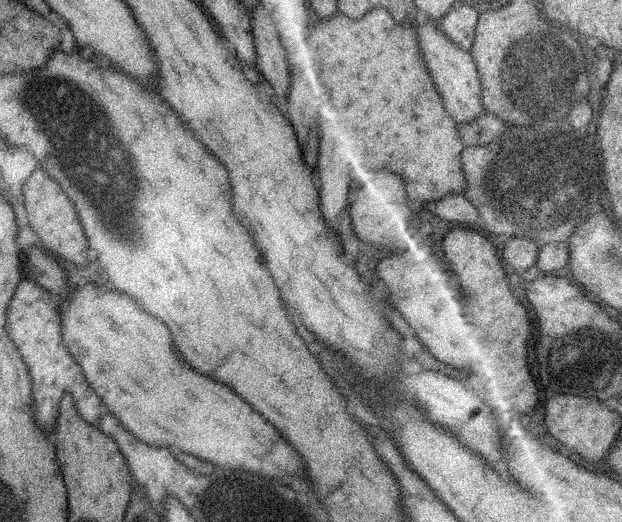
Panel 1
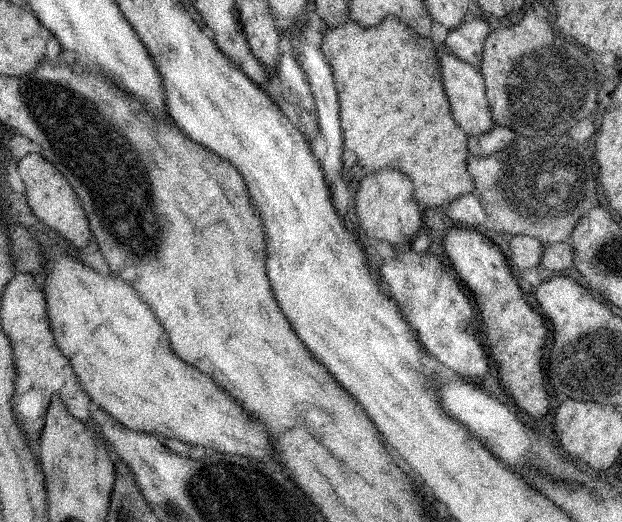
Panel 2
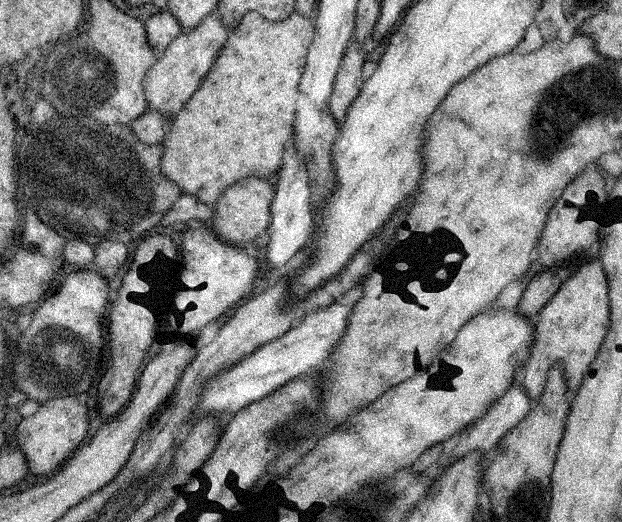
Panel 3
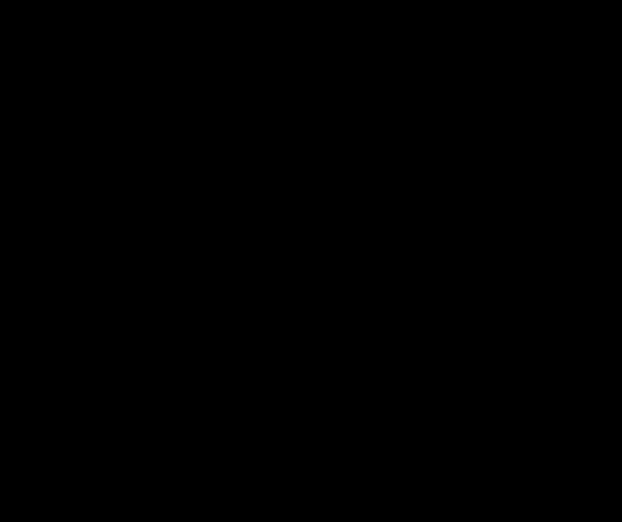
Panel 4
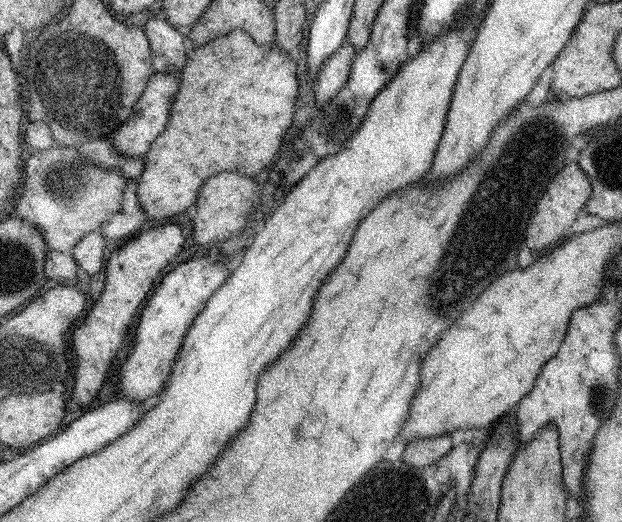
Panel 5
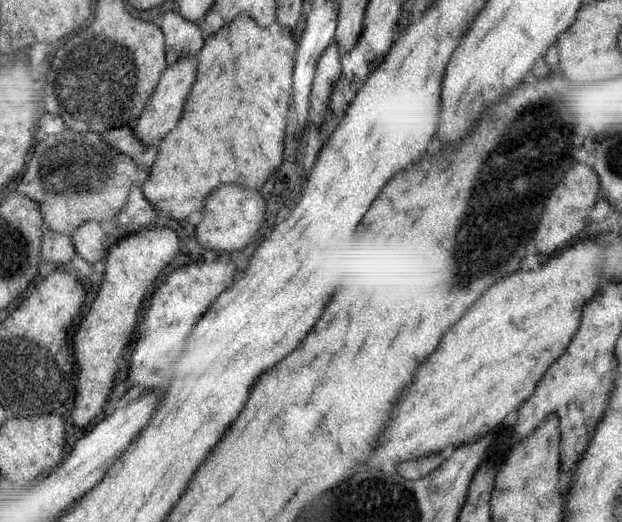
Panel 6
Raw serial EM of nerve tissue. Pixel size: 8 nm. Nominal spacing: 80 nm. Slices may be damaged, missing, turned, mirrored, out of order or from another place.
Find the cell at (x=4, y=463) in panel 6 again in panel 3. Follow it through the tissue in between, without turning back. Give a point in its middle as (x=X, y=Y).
(x=49, y=438)

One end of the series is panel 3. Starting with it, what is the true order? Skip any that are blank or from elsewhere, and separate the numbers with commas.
3, 1, 2, 6, 5

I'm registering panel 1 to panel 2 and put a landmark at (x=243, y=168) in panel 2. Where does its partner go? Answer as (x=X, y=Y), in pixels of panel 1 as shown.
(x=235, y=172)

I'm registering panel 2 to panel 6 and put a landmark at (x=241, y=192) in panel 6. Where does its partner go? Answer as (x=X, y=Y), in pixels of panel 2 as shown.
(x=385, y=176)

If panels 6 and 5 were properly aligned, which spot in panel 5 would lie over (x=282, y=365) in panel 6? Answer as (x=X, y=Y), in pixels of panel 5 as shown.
(x=285, y=368)

